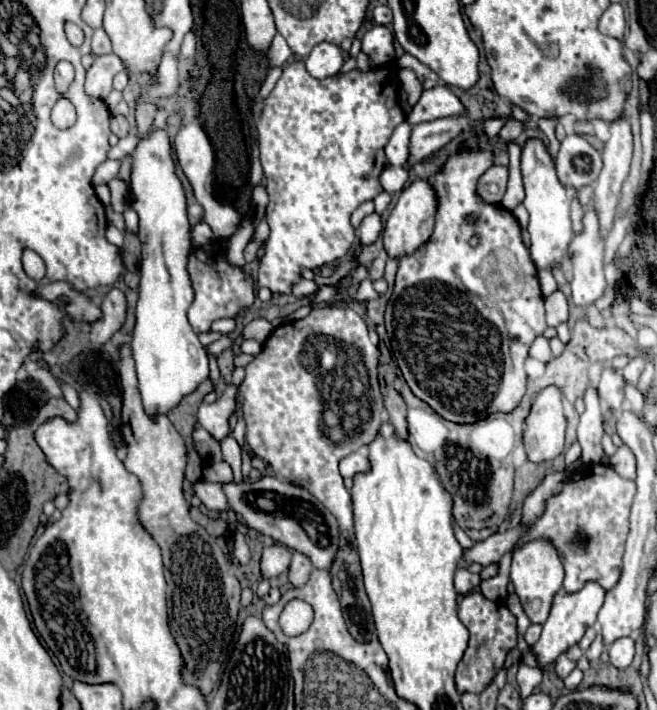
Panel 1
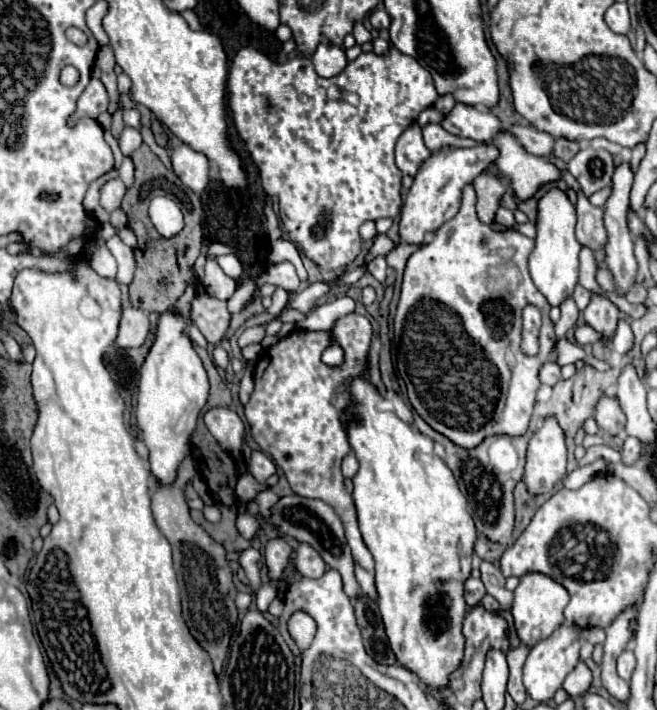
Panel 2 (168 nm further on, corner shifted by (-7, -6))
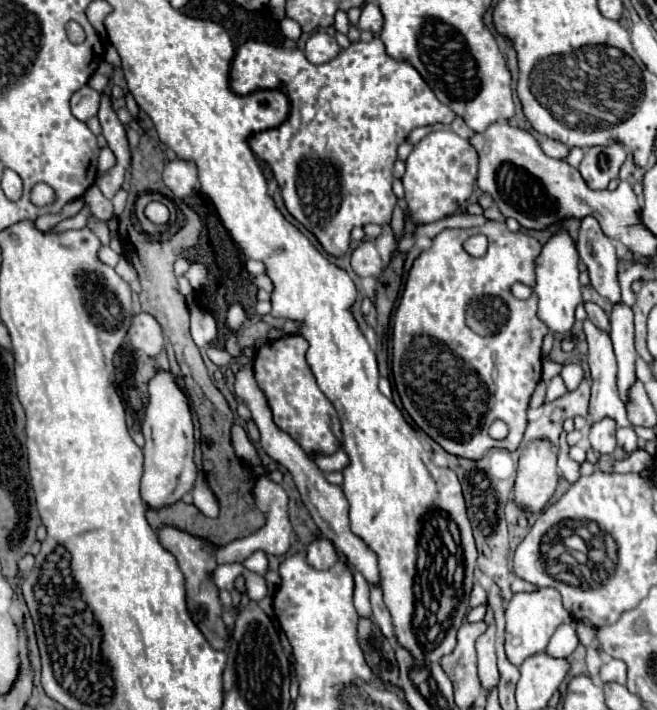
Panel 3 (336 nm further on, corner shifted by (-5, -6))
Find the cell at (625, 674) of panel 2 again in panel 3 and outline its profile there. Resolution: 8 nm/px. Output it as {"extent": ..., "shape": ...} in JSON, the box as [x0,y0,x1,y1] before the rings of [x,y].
{"extent":[600,659,626,683],"shape":[[[606,659],[606,663],[600,669],[602,683],[626,683],[626,667],[618,659]]]}

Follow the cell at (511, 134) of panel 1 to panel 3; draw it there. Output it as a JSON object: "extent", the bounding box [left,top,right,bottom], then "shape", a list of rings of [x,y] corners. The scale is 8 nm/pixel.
{"extent":[402,129,478,223],"shape":[[[438,129],[420,139],[406,159],[406,173],[402,177],[410,217],[416,223],[434,223],[454,215],[464,207],[474,189],[478,171],[478,153],[462,137],[450,129]]]}

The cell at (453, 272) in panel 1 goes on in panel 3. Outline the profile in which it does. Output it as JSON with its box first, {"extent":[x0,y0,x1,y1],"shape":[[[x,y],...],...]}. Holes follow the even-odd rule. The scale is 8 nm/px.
{"extent":[392,221,548,461],"shape":[[[496,221],[494,229],[488,229],[488,253],[476,259],[464,251],[462,243],[478,231],[444,229],[432,239],[432,247],[416,257],[392,329],[392,375],[404,409],[442,449],[472,461],[482,459],[492,447],[518,449],[528,423],[526,409],[542,377],[540,347],[548,333],[548,327],[536,319],[536,293],[526,301],[512,295],[514,283],[524,283],[526,287],[536,285],[534,261],[542,251],[540,243],[524,231],[512,233],[504,221]],[[494,419],[502,419],[510,429],[510,435],[502,441],[488,437],[488,427]]]}

